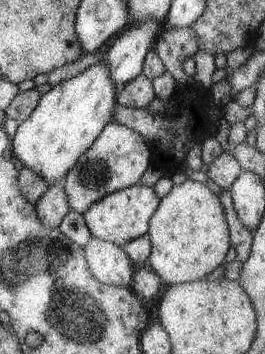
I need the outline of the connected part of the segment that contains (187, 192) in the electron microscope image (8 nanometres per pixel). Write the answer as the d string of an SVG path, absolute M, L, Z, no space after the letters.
M188 178L180 185L174 185L163 197L149 221L147 236L152 242L152 251L147 259L148 265L164 280L167 286L193 282L206 278L211 271L226 263L226 253L231 246L229 225L219 196L214 194L206 184Z

